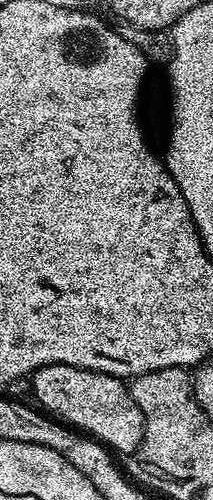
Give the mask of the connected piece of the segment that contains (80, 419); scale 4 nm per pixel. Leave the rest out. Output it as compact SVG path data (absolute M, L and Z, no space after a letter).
M47 365L31 374L31 381L32 393L37 401L35 404L45 414L67 423L89 438L95 438L101 446L131 455L142 443L142 411L138 411L138 403L134 403L128 385L121 378L82 367Z

